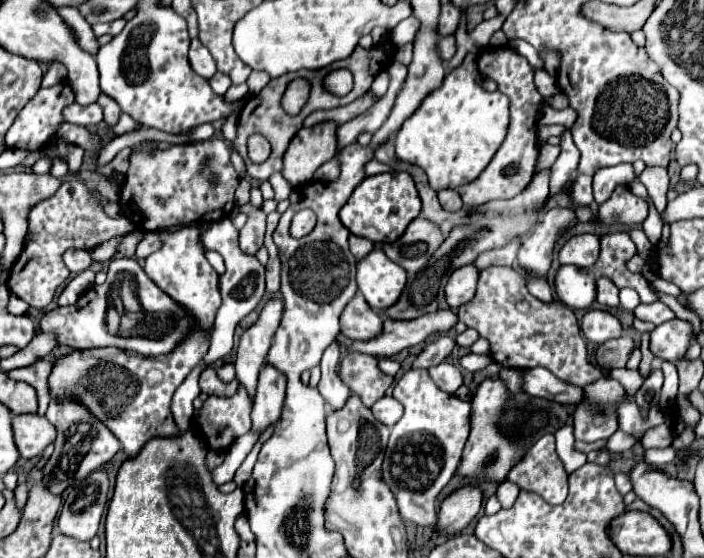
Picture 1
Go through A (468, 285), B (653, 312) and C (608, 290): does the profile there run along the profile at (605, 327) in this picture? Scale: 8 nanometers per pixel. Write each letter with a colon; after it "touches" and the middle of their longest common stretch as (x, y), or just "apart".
A: apart
B: apart
C: touches (605, 307)

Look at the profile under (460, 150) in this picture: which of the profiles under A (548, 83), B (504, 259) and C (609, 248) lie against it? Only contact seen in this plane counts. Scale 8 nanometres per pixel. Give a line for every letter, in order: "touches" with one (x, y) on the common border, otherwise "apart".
A: apart
B: apart
C: apart

